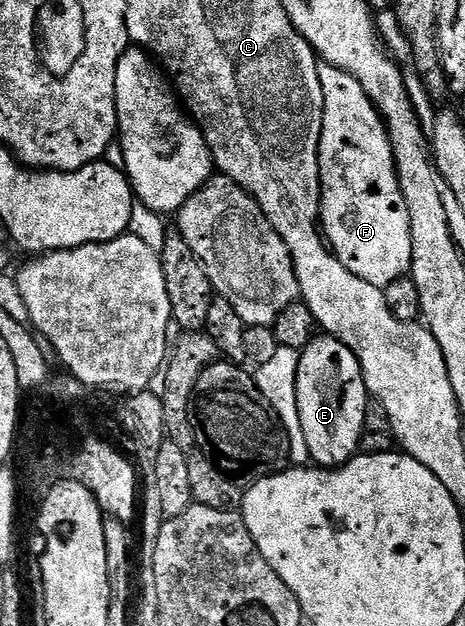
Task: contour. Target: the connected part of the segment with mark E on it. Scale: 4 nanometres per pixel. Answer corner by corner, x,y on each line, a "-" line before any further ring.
320,334
300,353
298,374
298,418
302,418
302,434
313,465
333,469
348,463
361,451
366,406
370,393
358,358
340,340

